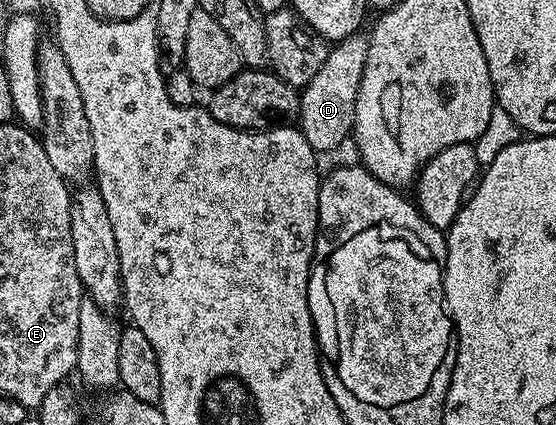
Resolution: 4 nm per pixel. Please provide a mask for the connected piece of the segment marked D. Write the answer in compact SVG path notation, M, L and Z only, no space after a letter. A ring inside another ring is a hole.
M357 33L339 40L329 50L322 69L300 91L300 118L298 129L306 137L313 151L332 151L352 135L354 109L358 101L358 85L362 81L362 69L366 69L368 52L367 34Z

